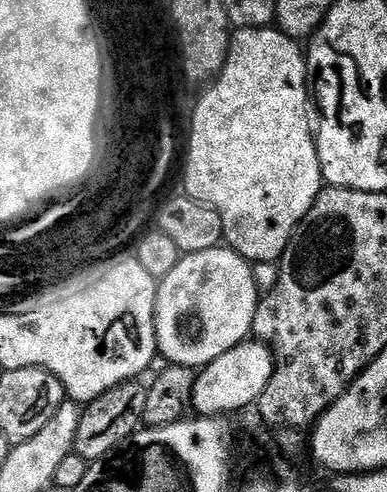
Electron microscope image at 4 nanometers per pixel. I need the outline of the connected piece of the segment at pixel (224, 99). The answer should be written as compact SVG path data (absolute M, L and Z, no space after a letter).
M238 28L233 31L230 39L230 54L227 56L229 70L226 70L222 82L210 91L206 101L202 101L198 110L197 126L194 128L194 146L184 146L186 156L186 171L182 174L182 182L186 185L185 197L194 198L197 202L203 202L211 206L216 212L220 212L220 220L224 220L224 242L229 249L234 250L245 258L247 262L277 263L282 254L288 248L294 235L299 233L300 227L305 223L308 212L314 207L314 202L324 189L322 180L322 165L318 159L318 144L316 130L310 126L310 106L312 110L312 90L308 85L308 71L306 69L306 54L295 39L283 34L277 28Z

